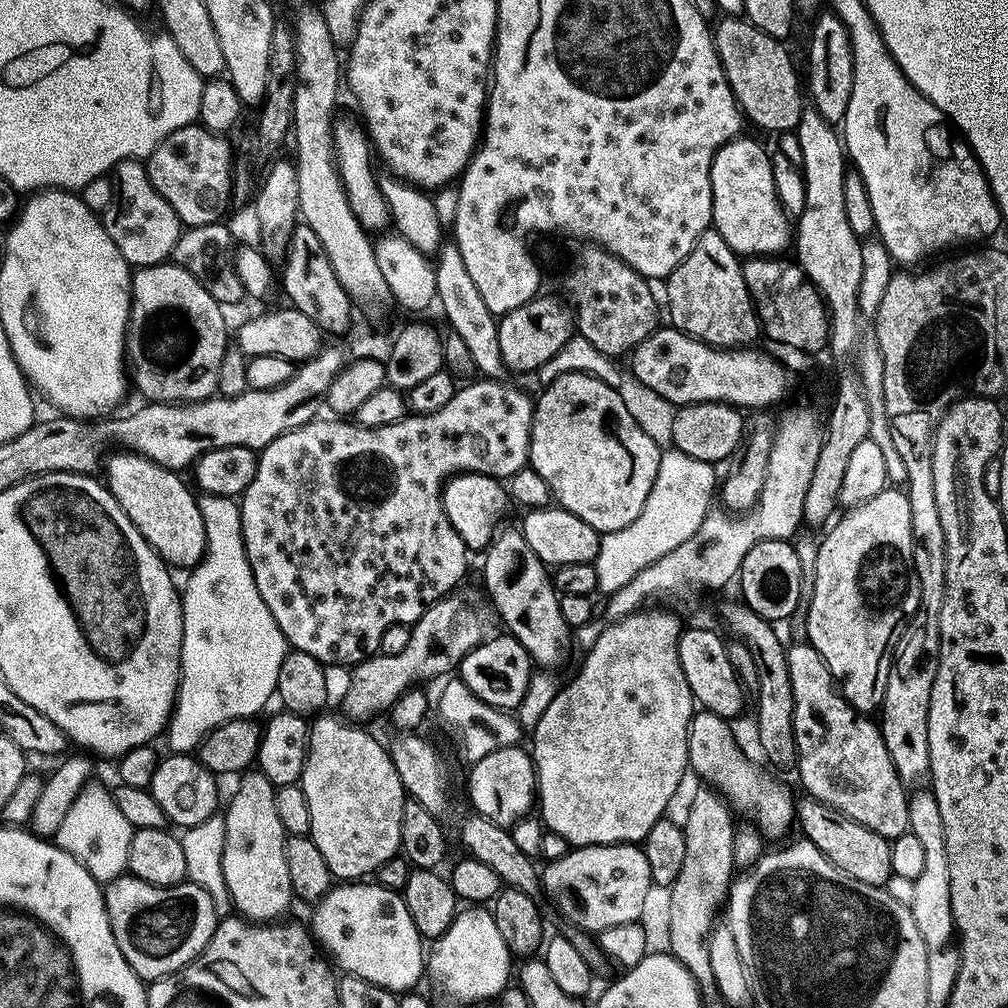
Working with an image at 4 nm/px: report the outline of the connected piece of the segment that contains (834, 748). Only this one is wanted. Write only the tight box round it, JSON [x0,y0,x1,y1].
[787,642,912,842]

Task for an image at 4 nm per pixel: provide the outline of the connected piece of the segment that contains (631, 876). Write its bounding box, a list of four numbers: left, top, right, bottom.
[542,844,654,934]

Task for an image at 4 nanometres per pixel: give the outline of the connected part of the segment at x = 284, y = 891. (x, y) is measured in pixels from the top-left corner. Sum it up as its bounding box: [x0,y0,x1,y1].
[223,770,294,926]

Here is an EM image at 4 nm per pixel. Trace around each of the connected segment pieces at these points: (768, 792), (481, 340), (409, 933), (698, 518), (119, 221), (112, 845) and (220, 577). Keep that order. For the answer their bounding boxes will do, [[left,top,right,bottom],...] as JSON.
[[688,710,797,841],[436,242,509,382],[310,882,426,994],[596,448,720,596],[102,160,182,270],[54,784,136,884],[166,495,284,754]]

